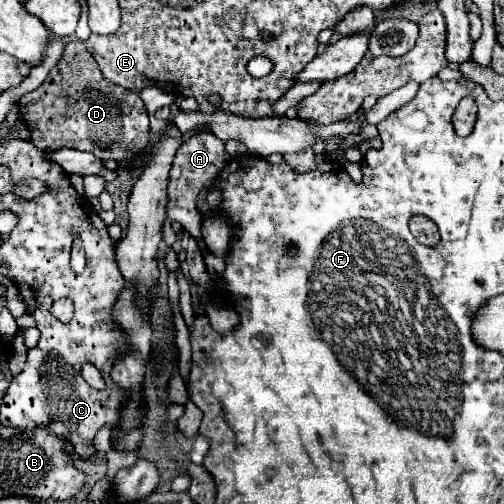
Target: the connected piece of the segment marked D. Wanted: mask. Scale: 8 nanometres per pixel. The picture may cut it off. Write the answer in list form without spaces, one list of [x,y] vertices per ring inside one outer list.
[[[79,40],[67,42],[63,56],[57,66],[51,68],[47,80],[37,90],[21,96],[19,114],[31,132],[31,142],[43,152],[67,146],[91,152],[101,160],[113,158],[125,164],[135,160],[129,158],[131,152],[147,152],[151,144],[149,116],[141,96],[131,90],[119,90],[119,86],[107,82],[95,58]]]

